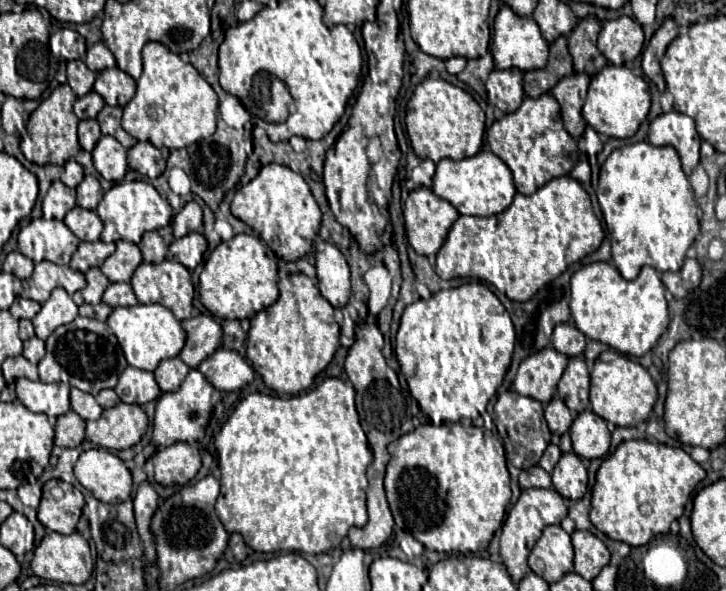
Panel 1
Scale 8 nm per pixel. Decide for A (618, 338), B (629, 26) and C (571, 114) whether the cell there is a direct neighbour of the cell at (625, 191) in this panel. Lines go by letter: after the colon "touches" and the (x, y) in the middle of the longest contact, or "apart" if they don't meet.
A: touches (638, 272)
B: apart
C: apart

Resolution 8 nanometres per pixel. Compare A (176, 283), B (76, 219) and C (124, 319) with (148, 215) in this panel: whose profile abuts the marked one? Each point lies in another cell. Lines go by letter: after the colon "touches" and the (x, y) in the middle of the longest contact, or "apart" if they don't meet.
A: apart
B: touches (101, 220)
C: apart

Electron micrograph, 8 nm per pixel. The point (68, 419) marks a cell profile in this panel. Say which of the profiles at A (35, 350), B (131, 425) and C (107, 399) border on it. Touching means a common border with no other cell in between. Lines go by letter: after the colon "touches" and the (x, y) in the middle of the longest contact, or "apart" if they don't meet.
A: apart
B: touches (85, 430)
C: apart

